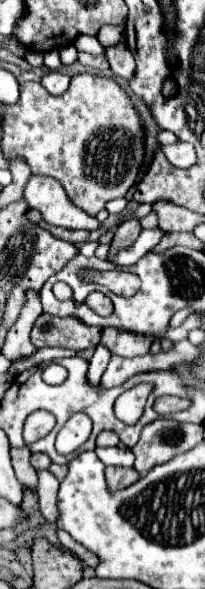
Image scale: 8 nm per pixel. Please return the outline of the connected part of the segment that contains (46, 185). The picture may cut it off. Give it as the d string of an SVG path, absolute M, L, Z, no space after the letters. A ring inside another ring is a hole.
M30 175L26 187L24 187L24 199L32 209L38 209L46 223L66 227L66 229L86 229L86 231L98 231L102 223L82 213L68 197L62 185L44 175Z

